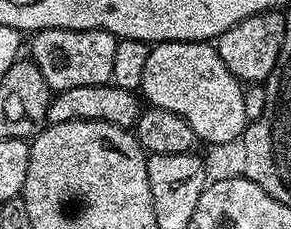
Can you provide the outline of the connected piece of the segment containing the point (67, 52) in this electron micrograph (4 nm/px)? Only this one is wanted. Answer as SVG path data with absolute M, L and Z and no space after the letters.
M50 28L38 30L31 35L32 61L42 72L42 80L46 80L49 90L59 92L66 88L79 88L81 84L109 85L114 72L114 52L116 39L105 30L67 30L66 28Z

